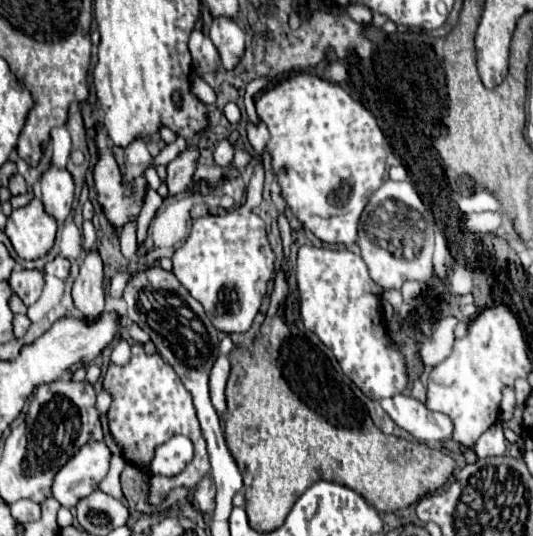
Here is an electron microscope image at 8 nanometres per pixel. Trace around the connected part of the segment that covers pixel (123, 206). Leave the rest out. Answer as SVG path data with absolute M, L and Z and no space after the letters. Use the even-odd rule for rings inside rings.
M105 131L97 133L97 149L99 163L95 165L95 189L99 195L99 203L103 205L107 219L115 227L121 227L123 223L139 215L141 203L137 203L135 197L127 195L127 189L121 185L121 173L111 155Z

